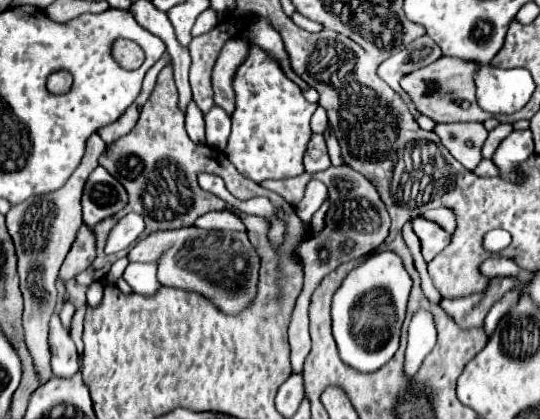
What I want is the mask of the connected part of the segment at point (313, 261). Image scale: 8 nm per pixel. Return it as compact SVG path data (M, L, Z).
M349 165L329 167L327 171L321 171L315 175L303 173L301 177L293 177L293 179L285 179L285 181L265 181L263 187L277 191L279 195L283 195L283 199L287 203L297 205L303 199L305 185L311 177L317 177L319 181L323 181L327 185L331 207L325 217L325 229L321 231L321 237L305 239L303 259L305 259L307 303L309 303L309 297L313 295L313 289L317 289L317 285L321 283L321 279L325 275L329 275L335 267L339 267L345 261L361 259L361 257L367 257L371 251L375 251L385 241L385 237L389 233L389 225L391 225L389 213L377 193L377 189L373 187L373 183L367 177L363 177L361 173L357 173L355 169L351 169Z

